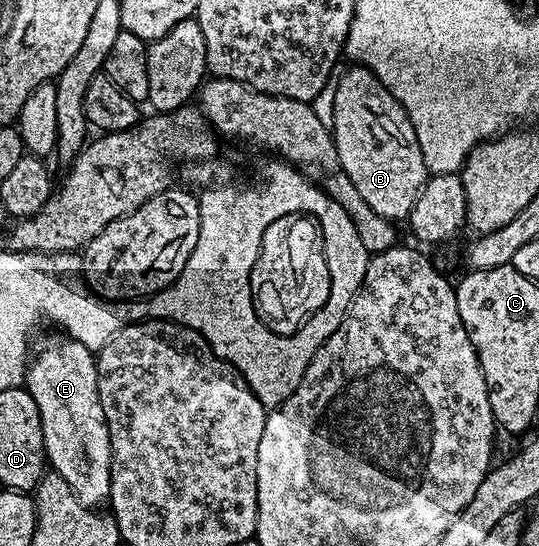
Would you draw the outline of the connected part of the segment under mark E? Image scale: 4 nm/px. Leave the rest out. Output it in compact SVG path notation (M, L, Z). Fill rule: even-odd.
M60 335L57 341L50 342L37 357L35 354L31 358L26 369L26 388L34 403L38 403L47 464L69 485L82 504L89 507L103 506L100 504L105 504L110 495L112 452L106 415L102 415L102 403L98 399L98 375L93 350L82 347L82 343L73 337Z

